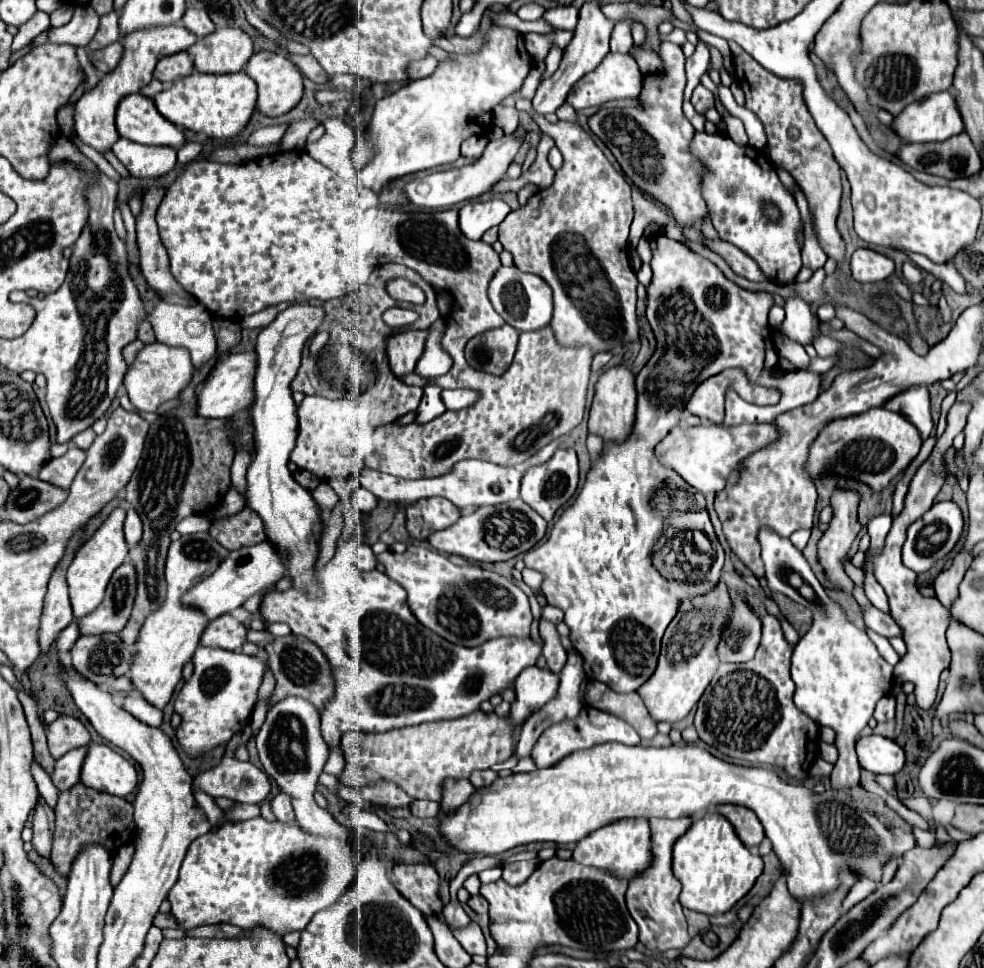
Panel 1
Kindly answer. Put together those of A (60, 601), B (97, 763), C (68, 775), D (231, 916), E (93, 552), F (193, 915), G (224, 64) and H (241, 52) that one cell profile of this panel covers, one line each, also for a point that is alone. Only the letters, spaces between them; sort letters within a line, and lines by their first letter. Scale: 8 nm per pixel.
A
B
C
D F
E
G H

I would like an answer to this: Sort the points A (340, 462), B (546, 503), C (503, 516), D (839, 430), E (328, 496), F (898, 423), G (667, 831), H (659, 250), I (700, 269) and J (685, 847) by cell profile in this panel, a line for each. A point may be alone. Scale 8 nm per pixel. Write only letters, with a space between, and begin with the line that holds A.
A
B
C
D F
E
G
H I
J

